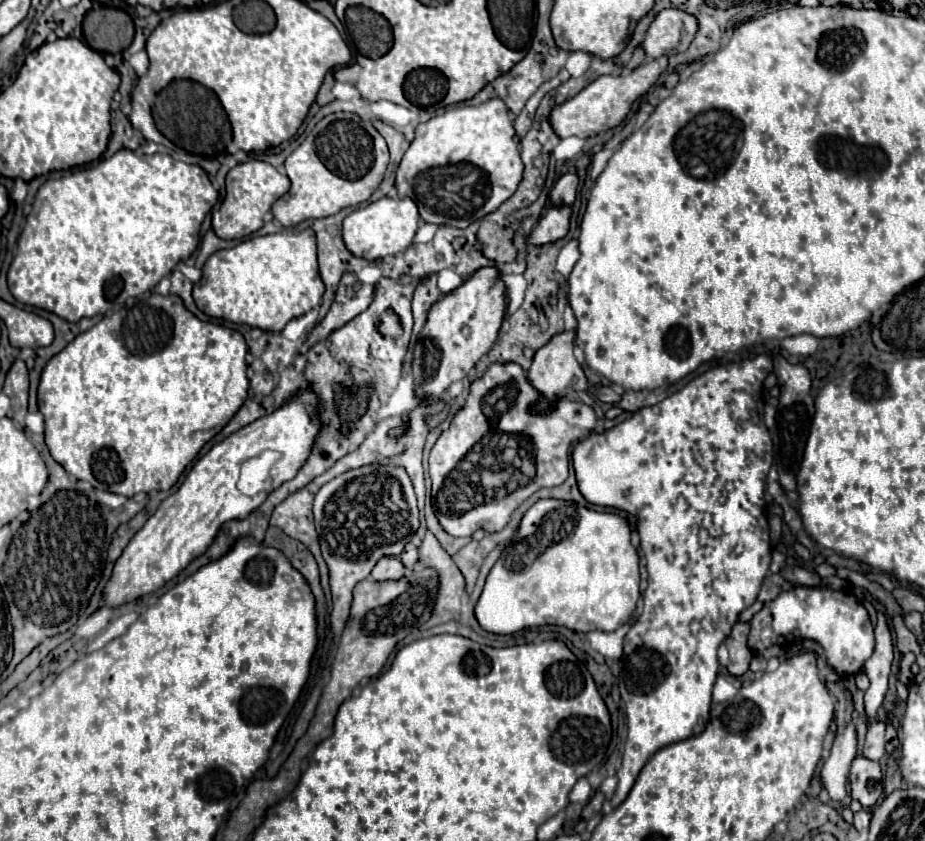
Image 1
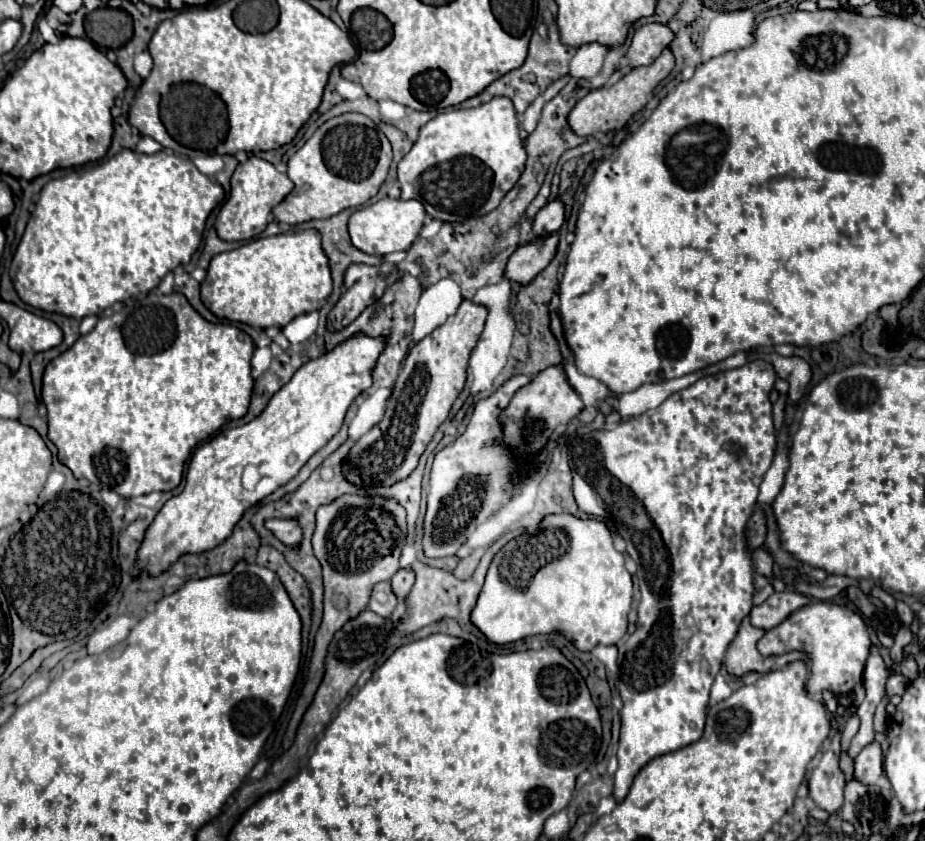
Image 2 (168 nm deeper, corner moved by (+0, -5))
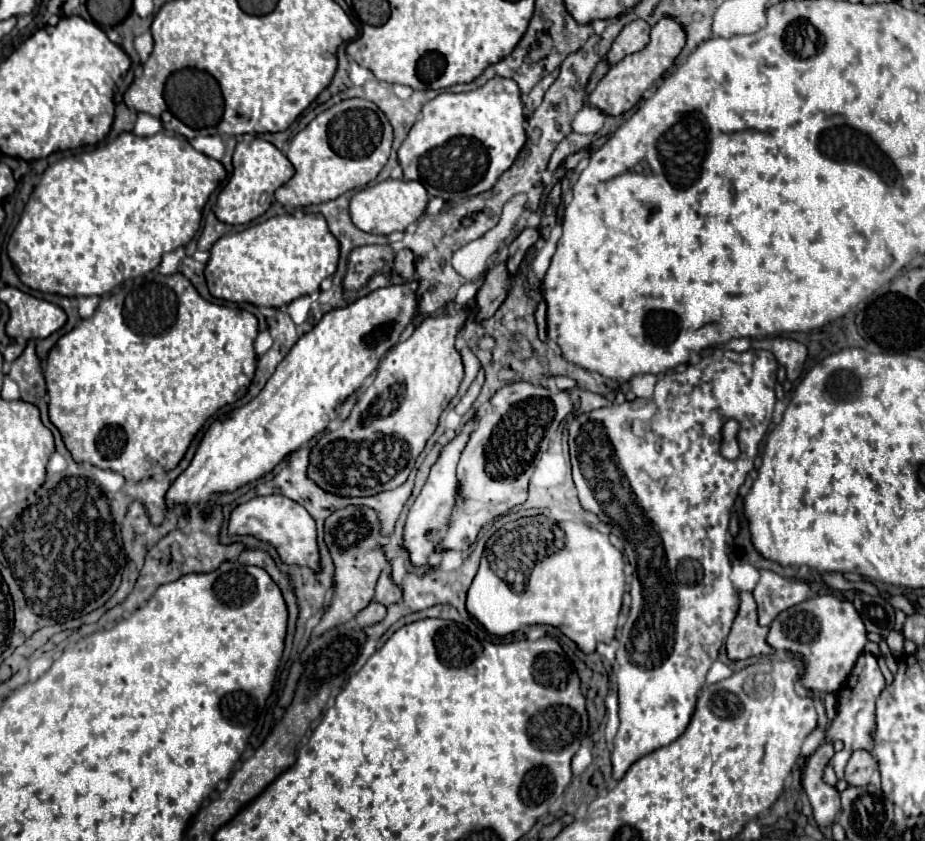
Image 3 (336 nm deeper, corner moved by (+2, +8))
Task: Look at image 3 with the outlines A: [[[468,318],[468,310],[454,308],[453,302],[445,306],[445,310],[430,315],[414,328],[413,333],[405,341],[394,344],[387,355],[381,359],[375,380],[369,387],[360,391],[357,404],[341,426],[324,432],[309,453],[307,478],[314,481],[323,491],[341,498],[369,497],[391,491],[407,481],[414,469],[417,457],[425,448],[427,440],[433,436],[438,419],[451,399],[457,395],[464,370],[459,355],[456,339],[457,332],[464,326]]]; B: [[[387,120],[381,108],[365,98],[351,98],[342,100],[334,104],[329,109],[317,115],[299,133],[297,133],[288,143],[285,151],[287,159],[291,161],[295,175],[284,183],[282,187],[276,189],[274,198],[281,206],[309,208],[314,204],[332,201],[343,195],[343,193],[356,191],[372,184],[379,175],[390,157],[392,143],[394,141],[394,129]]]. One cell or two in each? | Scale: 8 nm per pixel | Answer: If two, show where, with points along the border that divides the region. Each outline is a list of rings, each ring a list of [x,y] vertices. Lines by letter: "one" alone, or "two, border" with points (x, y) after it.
A: one
B: one

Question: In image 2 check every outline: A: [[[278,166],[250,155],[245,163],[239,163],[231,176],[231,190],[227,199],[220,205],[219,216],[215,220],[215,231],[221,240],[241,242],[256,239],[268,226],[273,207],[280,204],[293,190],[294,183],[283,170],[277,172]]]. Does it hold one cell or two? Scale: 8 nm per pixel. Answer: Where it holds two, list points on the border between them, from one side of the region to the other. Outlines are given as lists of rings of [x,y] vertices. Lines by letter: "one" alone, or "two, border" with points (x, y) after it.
A: one

